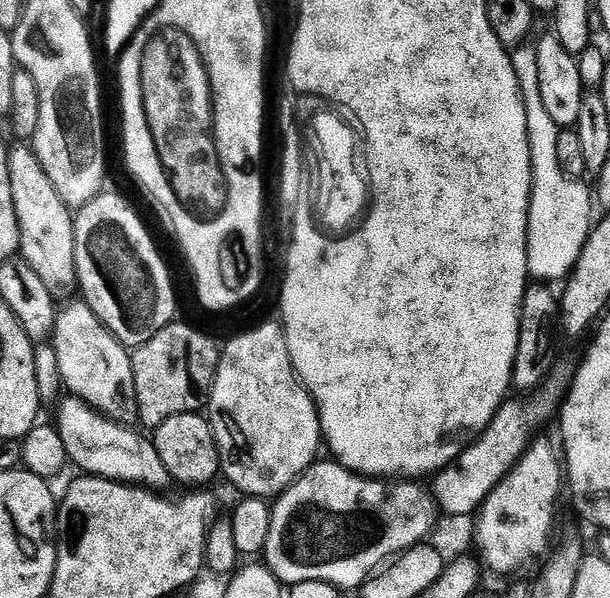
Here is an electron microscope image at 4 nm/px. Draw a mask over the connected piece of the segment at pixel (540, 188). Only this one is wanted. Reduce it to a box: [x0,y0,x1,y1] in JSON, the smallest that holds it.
[511,46,594,282]

